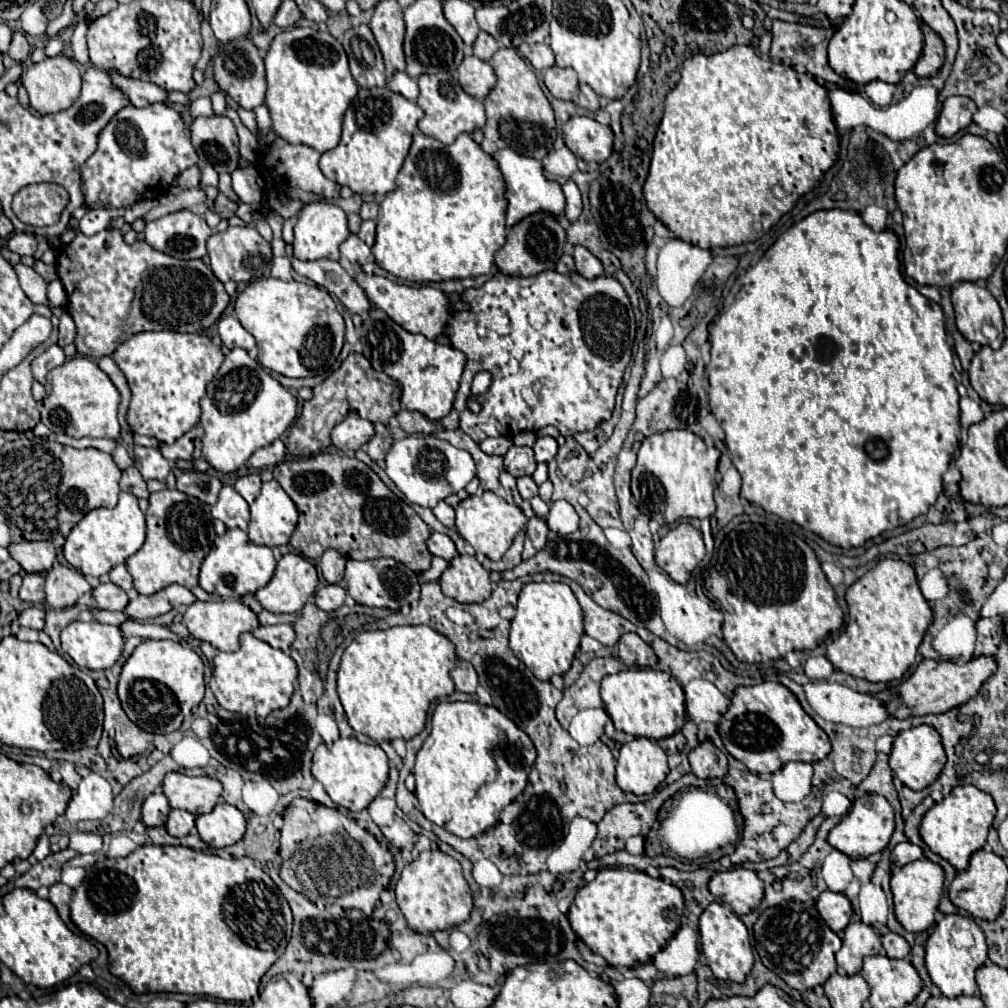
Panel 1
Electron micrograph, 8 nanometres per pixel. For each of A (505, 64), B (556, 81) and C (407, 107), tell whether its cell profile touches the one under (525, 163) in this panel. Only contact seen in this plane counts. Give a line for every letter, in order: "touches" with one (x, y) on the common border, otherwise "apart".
A: touches (517, 153)
B: apart
C: apart

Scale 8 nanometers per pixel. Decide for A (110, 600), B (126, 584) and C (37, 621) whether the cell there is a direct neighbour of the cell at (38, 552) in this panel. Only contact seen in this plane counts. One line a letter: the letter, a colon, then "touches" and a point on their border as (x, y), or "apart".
A: apart
B: apart
C: apart

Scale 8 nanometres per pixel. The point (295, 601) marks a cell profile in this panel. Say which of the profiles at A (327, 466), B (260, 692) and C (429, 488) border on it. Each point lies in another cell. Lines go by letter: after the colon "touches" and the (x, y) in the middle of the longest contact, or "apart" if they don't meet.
A: touches (305, 557)
B: apart
C: apart

